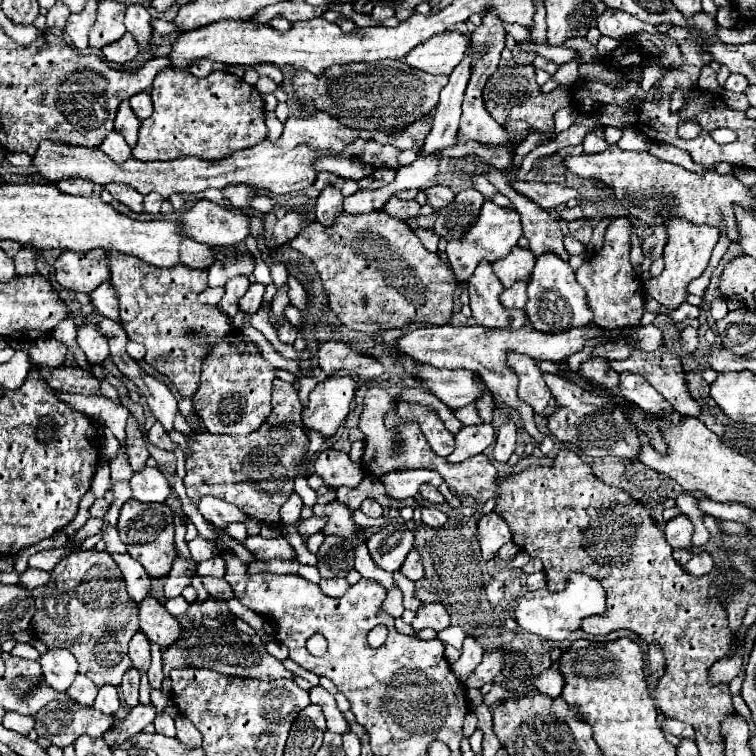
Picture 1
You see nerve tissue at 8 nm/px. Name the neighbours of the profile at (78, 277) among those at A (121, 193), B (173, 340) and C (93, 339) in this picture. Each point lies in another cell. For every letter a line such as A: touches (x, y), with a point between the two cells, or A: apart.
A: apart
B: touches (108, 264)
C: apart

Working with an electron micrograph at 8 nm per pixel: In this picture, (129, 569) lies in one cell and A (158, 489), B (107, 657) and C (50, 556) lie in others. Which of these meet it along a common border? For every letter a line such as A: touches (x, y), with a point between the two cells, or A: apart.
A: apart
B: touches (123, 579)
C: apart

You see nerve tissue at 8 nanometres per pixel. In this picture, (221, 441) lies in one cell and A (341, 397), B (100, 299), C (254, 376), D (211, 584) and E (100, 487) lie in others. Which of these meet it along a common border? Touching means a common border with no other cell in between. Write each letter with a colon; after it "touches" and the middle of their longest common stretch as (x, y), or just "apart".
A: touches (302, 419)
B: apart
C: touches (254, 429)
D: apart
E: apart

